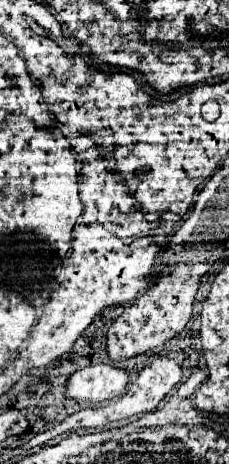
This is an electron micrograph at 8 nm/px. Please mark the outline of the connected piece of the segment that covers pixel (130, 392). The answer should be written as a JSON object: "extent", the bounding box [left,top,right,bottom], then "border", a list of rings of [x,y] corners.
{"extent":[32,355,182,446],"border":[[[154,355],[152,361],[150,361],[150,365],[146,365],[146,367],[140,371],[138,379],[126,387],[126,393],[124,393],[120,399],[107,402],[104,404],[104,407],[81,409],[68,416],[54,428],[35,435],[32,440],[38,440],[38,446],[42,446],[46,444],[47,441],[56,438],[56,436],[59,436],[66,431],[74,431],[80,427],[85,429],[101,428],[107,426],[108,423],[112,423],[112,421],[118,421],[118,419],[144,415],[144,413],[156,409],[158,403],[160,403],[160,401],[162,401],[162,399],[164,399],[164,397],[166,397],[166,395],[180,383],[180,379],[182,379],[182,367],[176,363],[176,359],[170,359],[168,355]]]}

